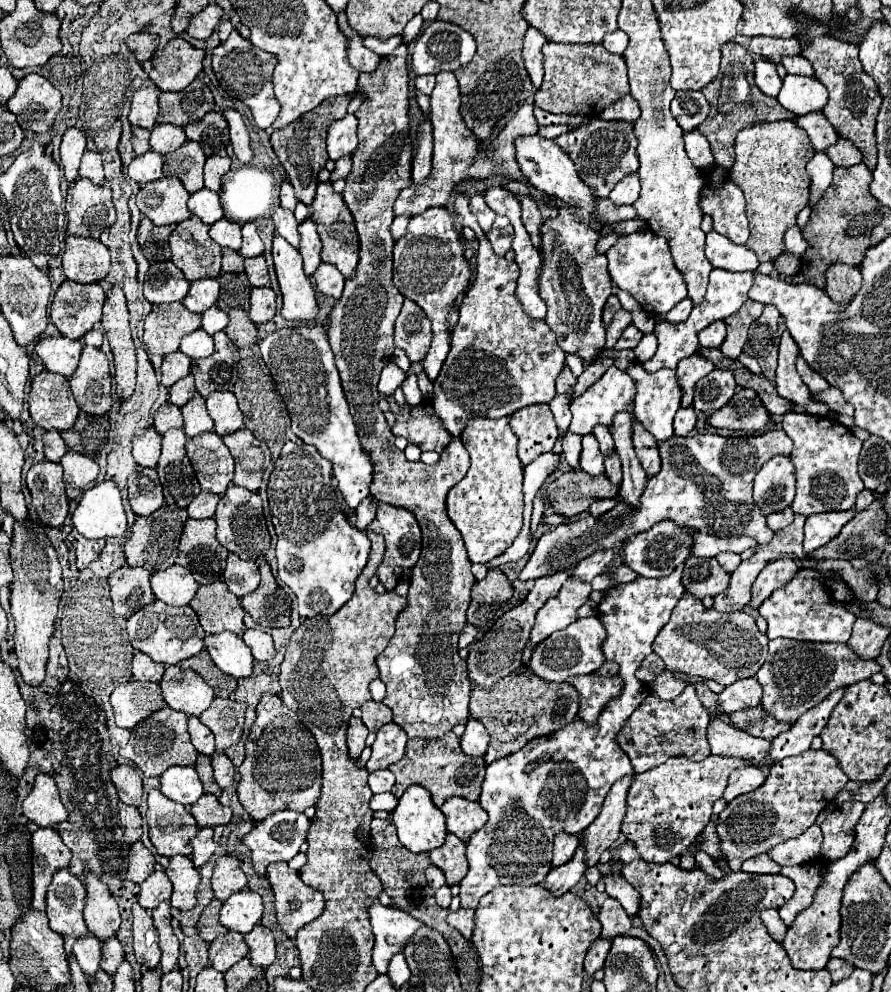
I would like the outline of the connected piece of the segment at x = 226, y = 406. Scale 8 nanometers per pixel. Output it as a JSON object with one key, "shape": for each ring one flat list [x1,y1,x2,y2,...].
{"shape":[[214,391,208,399,208,413,214,419,214,431,218,435,230,435,244,427,244,413,238,407,236,395,232,391]]}

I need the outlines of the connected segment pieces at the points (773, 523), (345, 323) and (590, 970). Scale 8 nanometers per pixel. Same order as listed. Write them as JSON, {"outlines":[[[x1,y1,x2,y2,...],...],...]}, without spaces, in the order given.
{"outlines":[[[788,507,788,509,784,509,784,511,778,511,778,513,768,515,768,517,766,517,766,523,768,523,768,527,776,533,776,531,786,529,786,527,792,523,792,519,794,519,794,511]],[[400,45,396,51,380,59,380,65,372,73,360,73,358,77,358,89,366,93,364,105,356,111,358,119,358,147,352,153,352,171,346,177,346,187,342,191,344,201,354,215,356,221,356,231,360,237,360,267,356,269,356,277,352,281,346,281,344,293,334,305,330,313,330,323,328,323,328,339,330,347,336,355,336,367,340,371,342,387,346,393,346,401,350,405,350,413,356,421,360,439,364,449,372,455,374,463,374,481,370,485,370,493,382,501,390,503,394,507,404,507,412,511,418,519,418,525,422,529,422,553,418,563,412,569,412,579,410,579,410,591,408,591,408,605,402,609,396,617,396,633,390,639,388,647,378,655,376,663,380,669,380,679,386,685,386,697,384,705,388,705,394,711,394,723,400,725,408,739,438,739,444,733,452,731,454,725,466,723,468,719,468,703,470,703,470,681,466,675,466,665,464,659,458,655,458,635,462,627,466,625,466,609,470,603,470,589,476,583,470,567,470,559,466,555,466,547,462,543,460,531,454,527,446,513,446,493,466,475,470,467,470,457,468,451,464,449,460,437,454,437,448,447,440,453,440,461,434,465,424,465,422,461,412,463,404,457,404,451,396,449,394,445,394,435,390,427,386,425,384,413,378,409,378,379,380,371,384,369,386,363,392,361,394,353,394,321,402,309,402,293,394,287,392,283,392,247,394,239,390,235,390,225,394,219,392,207,398,197,398,193,410,185,410,171,412,171,412,159,414,159,414,145,410,139,410,115,408,115,408,47]],[[598,938,596,943,592,943,592,947,586,953,586,961,584,961,584,971,588,975,594,975,598,969,602,969,610,948,611,942,602,938]]]}

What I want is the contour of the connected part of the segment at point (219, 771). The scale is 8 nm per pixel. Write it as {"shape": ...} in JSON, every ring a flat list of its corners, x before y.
{"shape":[[214,753,212,755,212,767,214,767,214,779,222,789,228,789,234,785,234,765,224,753]]}

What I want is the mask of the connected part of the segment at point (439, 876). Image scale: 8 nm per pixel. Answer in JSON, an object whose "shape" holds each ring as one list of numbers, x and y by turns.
{"shape":[[430,865,428,869,426,869,426,879,428,879,428,883,430,883,430,887,436,891,436,889,440,889,442,885,446,885,446,877,444,877,444,873,436,867,436,865]]}

